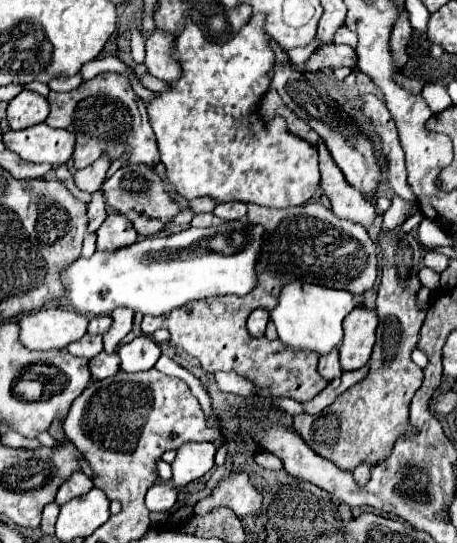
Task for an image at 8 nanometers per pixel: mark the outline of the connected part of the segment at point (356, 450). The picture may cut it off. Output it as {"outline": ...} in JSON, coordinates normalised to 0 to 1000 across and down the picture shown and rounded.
{"outline":[[[867,416],[853,427],[832,427],[827,449],[836,457],[836,519],[823,549],[832,597],[810,659],[810,685],[792,703],[744,726],[713,755],[705,755],[705,762],[643,766],[643,788],[665,814],[687,832],[735,851],[735,858],[761,858],[757,866],[770,866],[766,858],[783,858],[788,851],[832,851],[849,843],[871,803],[897,799],[893,748],[928,696],[923,681],[897,659],[932,586],[932,575],[910,560],[923,453],[902,435],[880,435],[880,416]]]}

